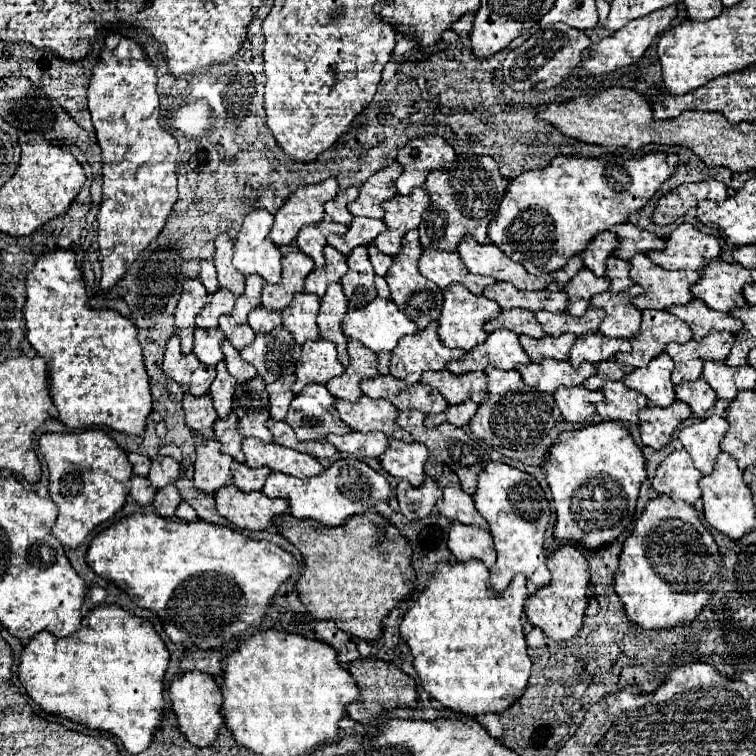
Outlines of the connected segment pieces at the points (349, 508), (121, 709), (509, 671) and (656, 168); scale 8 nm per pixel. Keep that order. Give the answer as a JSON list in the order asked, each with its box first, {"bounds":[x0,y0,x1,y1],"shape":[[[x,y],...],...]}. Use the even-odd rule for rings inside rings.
[{"bounds":[263,458,391,526],"shape":[[[341,458],[333,462],[323,474],[313,478],[293,478],[287,474],[271,472],[265,482],[263,494],[269,498],[285,498],[291,508],[291,516],[295,518],[311,518],[321,522],[323,526],[341,526],[347,518],[355,514],[363,514],[373,508],[377,502],[387,502],[391,496],[391,486],[383,474],[373,470],[361,460]]]},{"bounds":[19,604,169,754],"shape":[[[99,604],[85,618],[77,632],[57,638],[51,632],[39,632],[23,650],[19,662],[19,680],[27,694],[45,710],[63,718],[77,720],[91,730],[105,730],[117,736],[129,754],[141,754],[149,748],[155,730],[163,720],[163,678],[169,668],[169,650],[147,618],[137,618],[121,606]]]},{"bounds":[401,560,531,716],"shape":[[[469,560],[469,564],[439,564],[419,600],[401,620],[401,636],[409,644],[413,666],[421,678],[423,690],[427,690],[431,698],[435,698],[443,706],[469,716],[503,712],[515,700],[519,700],[531,674],[531,658],[527,654],[525,634],[521,626],[525,596],[527,578],[523,574],[517,574],[509,588],[499,594],[491,588],[489,570],[479,560]]]},{"bounds":[489,152,677,274],"shape":[[[665,152],[645,154],[641,158],[629,158],[621,164],[613,156],[603,158],[567,158],[557,156],[547,168],[525,172],[509,182],[509,188],[501,200],[497,216],[489,222],[489,238],[497,244],[511,260],[523,264],[531,274],[557,272],[575,254],[581,254],[593,236],[611,230],[611,226],[627,222],[631,212],[641,210],[661,188],[663,180],[675,172],[677,156]]]}]

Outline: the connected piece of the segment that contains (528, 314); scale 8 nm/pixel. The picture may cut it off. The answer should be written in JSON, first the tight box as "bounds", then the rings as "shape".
{"bounds":[485,310,543,338],"shape":[[[503,310],[503,316],[497,316],[497,320],[489,320],[489,324],[485,324],[485,332],[491,334],[499,328],[507,328],[515,334],[527,334],[533,338],[543,338],[543,326],[537,322],[535,314],[531,310]]]}

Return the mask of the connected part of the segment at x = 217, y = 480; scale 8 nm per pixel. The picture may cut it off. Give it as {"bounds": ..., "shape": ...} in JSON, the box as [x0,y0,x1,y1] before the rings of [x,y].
{"bounds":[195,436,233,494],"shape":[[[195,436],[197,460],[195,460],[195,486],[207,494],[215,494],[219,488],[233,484],[231,464],[233,458],[221,452],[217,440]]]}

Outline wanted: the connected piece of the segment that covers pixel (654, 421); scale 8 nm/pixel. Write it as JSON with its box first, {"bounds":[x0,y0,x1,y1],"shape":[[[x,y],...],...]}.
{"bounds":[639,402,691,450],"shape":[[[675,402],[669,408],[645,408],[639,416],[639,430],[641,442],[653,450],[661,450],[669,444],[673,432],[679,424],[683,424],[691,416],[691,408],[685,402]]]}

